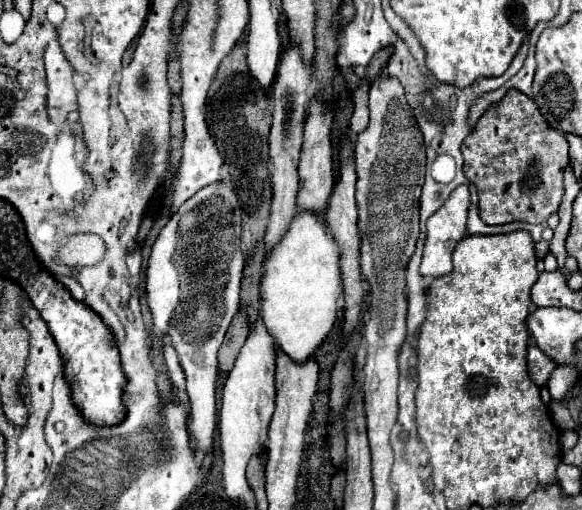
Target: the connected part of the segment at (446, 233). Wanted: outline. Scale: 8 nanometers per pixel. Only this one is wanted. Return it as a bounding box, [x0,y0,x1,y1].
[421,185,471,277]

